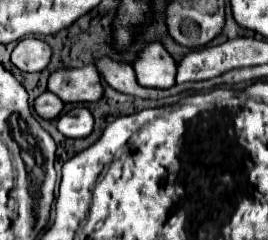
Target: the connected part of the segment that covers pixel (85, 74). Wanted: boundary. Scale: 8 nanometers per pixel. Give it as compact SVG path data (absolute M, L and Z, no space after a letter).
M84 65L80 69L62 67L48 77L48 91L64 103L98 101L102 97L100 75L94 65Z

